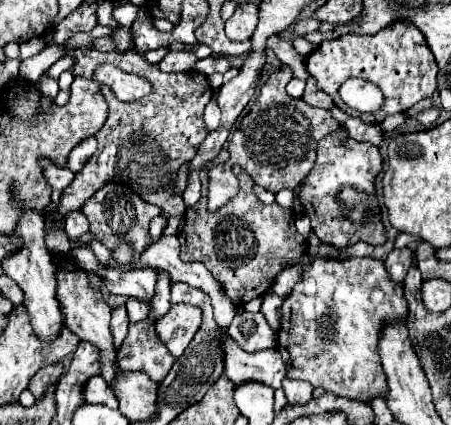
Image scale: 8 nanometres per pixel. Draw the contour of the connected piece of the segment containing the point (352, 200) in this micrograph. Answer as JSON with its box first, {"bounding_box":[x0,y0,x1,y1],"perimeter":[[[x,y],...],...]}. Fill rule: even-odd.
{"bounding_box":[299,135,387,247],"perimeter":[[[327,135],[317,143],[317,161],[305,179],[305,185],[301,187],[299,195],[303,201],[303,211],[311,219],[313,233],[335,247],[349,247],[357,241],[365,241],[369,245],[385,245],[387,231],[381,221],[381,207],[375,197],[375,177],[383,169],[383,159],[377,147],[369,143],[357,143],[355,139],[349,139],[349,143],[341,143],[335,135]]]}

